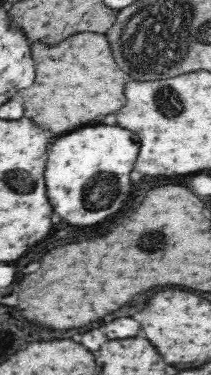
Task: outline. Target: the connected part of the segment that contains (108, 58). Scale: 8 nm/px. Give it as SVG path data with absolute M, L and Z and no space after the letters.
M82 32L56 46L34 42L32 54L36 62L36 80L30 88L20 90L18 96L24 100L24 116L32 118L44 130L70 132L98 116L108 116L126 104L124 90L112 88L122 88L128 76L114 62L104 34Z

